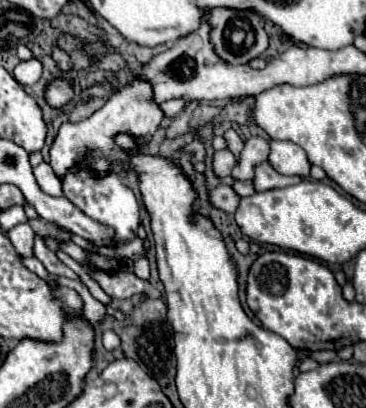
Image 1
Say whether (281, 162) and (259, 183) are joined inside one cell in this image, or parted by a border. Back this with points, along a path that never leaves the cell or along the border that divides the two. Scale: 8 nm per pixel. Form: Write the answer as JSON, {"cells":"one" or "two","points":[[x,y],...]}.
{"cells":"two","points":[[267,160],[276,172],[283,175],[300,176],[303,179]]}

